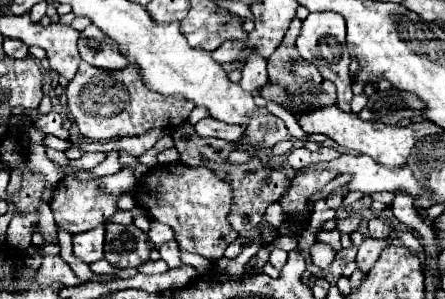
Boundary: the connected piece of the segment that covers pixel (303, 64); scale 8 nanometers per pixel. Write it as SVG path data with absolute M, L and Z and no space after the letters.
M292 19L290 29L286 31L280 47L268 59L268 77L270 77L270 81L274 81L274 83L278 83L278 85L282 85L284 89L290 91L290 95L294 97L294 107L292 107L294 111L302 111L302 109L310 111L310 109L316 109L316 107L334 105L336 103L336 87L334 87L334 83L326 81L318 73L318 69L312 63L304 61L300 57L300 53L296 51L294 43L296 43L296 37L300 33L300 25L302 25L300 19Z

